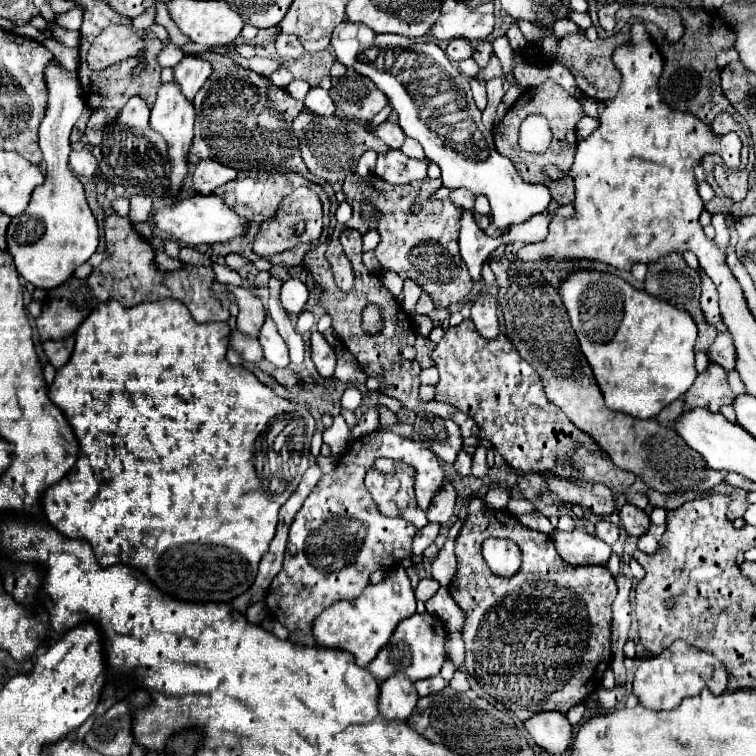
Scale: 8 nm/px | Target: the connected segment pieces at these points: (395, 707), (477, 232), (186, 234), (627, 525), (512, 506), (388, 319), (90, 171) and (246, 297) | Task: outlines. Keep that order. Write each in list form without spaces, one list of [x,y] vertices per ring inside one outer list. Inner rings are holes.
[[[392,675],[380,685],[378,709],[386,719],[406,721],[418,701],[414,683],[406,675]]]
[[[462,209],[462,229],[460,229],[460,255],[470,271],[474,283],[480,281],[484,261],[494,253],[494,249],[502,243],[500,239],[488,237],[472,217],[472,211]]]
[[[192,195],[176,205],[160,207],[152,215],[152,225],[156,231],[164,233],[172,241],[180,241],[182,245],[212,245],[212,243],[226,243],[234,237],[242,237],[248,233],[246,219],[236,215],[226,207],[226,203],[220,197],[214,195]]]
[[[626,503],[618,511],[618,515],[620,515],[620,525],[626,529],[628,535],[640,537],[640,535],[644,535],[650,529],[650,517],[646,515],[646,511],[638,509],[632,503]]]
[[[510,499],[507,510],[512,514],[523,515],[524,513],[537,512],[533,504],[526,499]]]
[[[344,229],[340,233],[340,243],[342,243],[342,249],[344,249],[346,257],[350,259],[354,275],[356,275],[354,293],[342,293],[336,287],[334,275],[332,275],[332,267],[328,265],[324,253],[318,253],[318,251],[306,253],[304,267],[318,281],[318,285],[322,287],[318,303],[332,317],[332,327],[334,327],[336,335],[340,337],[340,341],[344,343],[344,347],[366,367],[366,375],[368,377],[382,377],[380,387],[378,387],[380,393],[384,393],[388,397],[394,397],[394,399],[400,399],[404,403],[404,407],[410,409],[410,411],[414,411],[414,413],[428,411],[428,413],[436,413],[438,417],[454,421],[460,427],[460,431],[462,431],[464,437],[476,435],[478,427],[474,425],[474,421],[470,419],[470,415],[466,415],[466,413],[462,413],[456,407],[450,407],[446,403],[438,403],[438,401],[420,403],[420,399],[418,399],[418,387],[420,387],[420,371],[422,371],[422,367],[420,367],[418,361],[402,359],[402,347],[414,345],[414,341],[416,341],[414,325],[408,321],[408,315],[404,313],[404,309],[400,309],[398,301],[390,295],[390,291],[386,291],[386,287],[382,285],[382,281],[378,277],[370,275],[370,271],[362,265],[362,235],[358,231],[354,231],[354,229]],[[368,303],[378,305],[380,311],[382,311],[382,317],[384,317],[384,327],[382,327],[382,331],[378,335],[368,335],[362,329],[362,311],[364,311],[364,307]]]
[[[72,151],[72,153],[70,153],[70,167],[72,167],[78,175],[92,177],[92,175],[98,171],[98,161],[96,161],[94,155],[88,153],[88,151]]]
[[[232,287],[232,293],[240,307],[238,331],[248,337],[258,337],[258,331],[266,321],[266,311],[262,307],[262,301],[246,287]]]

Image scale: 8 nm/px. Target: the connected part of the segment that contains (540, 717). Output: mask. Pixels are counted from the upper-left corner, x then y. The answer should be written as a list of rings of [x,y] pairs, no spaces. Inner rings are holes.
[[[538,713],[524,721],[530,737],[550,755],[564,755],[572,745],[572,725],[562,713]]]

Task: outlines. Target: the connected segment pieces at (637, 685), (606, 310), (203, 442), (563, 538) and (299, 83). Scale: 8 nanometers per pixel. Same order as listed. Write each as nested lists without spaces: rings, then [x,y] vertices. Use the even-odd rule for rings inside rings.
[[[678,639],[674,641],[666,651],[654,655],[652,659],[646,659],[632,681],[632,693],[638,697],[638,703],[652,711],[664,711],[674,709],[680,705],[680,701],[686,695],[678,695],[674,687],[708,687],[714,695],[722,695],[726,691],[726,667],[716,657],[700,651],[698,647]]]
[[[594,269],[570,271],[560,281],[558,293],[612,411],[652,419],[692,387],[698,373],[694,367],[696,323],[690,313],[632,287],[616,275]]]
[[[160,299],[154,303],[140,303],[134,307],[122,307],[118,301],[100,303],[88,319],[78,327],[76,345],[70,361],[56,371],[54,383],[48,387],[48,397],[54,405],[62,409],[74,435],[78,439],[80,451],[76,465],[60,479],[56,485],[48,487],[42,495],[42,511],[46,521],[70,539],[86,539],[102,567],[116,563],[130,563],[142,569],[154,585],[184,601],[232,601],[242,595],[256,577],[258,563],[268,551],[268,545],[276,533],[278,511],[286,499],[296,491],[300,477],[308,469],[310,439],[314,435],[314,417],[300,403],[278,397],[268,385],[260,383],[254,373],[244,367],[234,367],[226,361],[226,349],[230,341],[228,323],[206,323],[200,325],[190,315],[188,307],[176,299]]]
[[[554,529],[551,537],[560,557],[562,557],[566,563],[570,563],[570,565],[606,565],[608,559],[610,559],[610,553],[612,553],[610,545],[606,545],[606,543],[600,541],[598,537],[588,535],[588,533],[580,531],[580,529],[574,529],[574,531],[568,532]]]
[[[294,79],[294,81],[286,87],[286,91],[288,91],[294,99],[304,101],[304,97],[306,97],[308,91],[310,91],[310,85],[308,85],[306,81],[302,81],[302,79]]]

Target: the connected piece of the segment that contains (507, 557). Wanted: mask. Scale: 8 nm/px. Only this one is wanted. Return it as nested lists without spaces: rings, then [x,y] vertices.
[[[489,538],[482,543],[488,567],[500,577],[512,577],[520,569],[520,547],[510,539]]]

